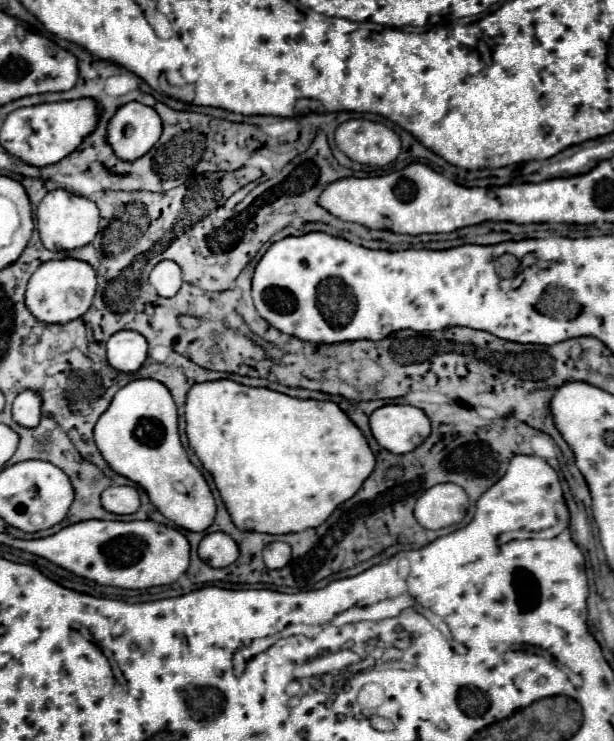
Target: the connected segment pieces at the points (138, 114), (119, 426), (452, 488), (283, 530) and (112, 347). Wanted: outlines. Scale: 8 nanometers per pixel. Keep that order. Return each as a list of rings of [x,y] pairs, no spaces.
[[[128,102],[108,124],[108,142],[122,160],[136,160],[146,154],[160,138],[162,122],[154,108]]]
[[[132,380],[120,388],[94,428],[98,450],[110,468],[138,482],[152,504],[176,526],[206,532],[216,516],[216,502],[202,472],[188,460],[178,434],[176,404],[162,382]]]
[[[436,484],[426,490],[414,508],[414,516],[422,528],[438,530],[458,524],[468,510],[468,496],[458,484]]]
[[[214,380],[214,382],[202,382],[202,384],[194,384],[186,396],[186,436],[190,446],[194,448],[196,456],[200,458],[200,462],[204,464],[204,468],[212,474],[214,484],[232,516],[232,522],[240,528],[240,530],[250,530],[250,532],[268,532],[268,534],[288,534],[288,532],[302,532],[308,528],[316,528],[320,526],[342,502],[350,500],[362,486],[362,482],[370,476],[370,472],[374,470],[376,458],[362,434],[362,430],[348,418],[348,414],[330,400],[300,400],[300,398],[292,398],[268,388],[252,388],[252,386],[242,386],[234,380]]]
[[[132,330],[116,332],[108,340],[108,362],[120,372],[136,372],[148,356],[148,342]]]

